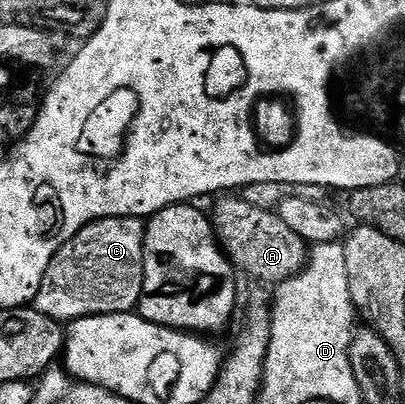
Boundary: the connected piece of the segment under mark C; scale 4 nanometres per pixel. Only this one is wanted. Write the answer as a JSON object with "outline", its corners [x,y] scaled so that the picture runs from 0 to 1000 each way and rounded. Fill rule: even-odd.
{"outline":[[[262,537],[212,557],[121,651],[81,755],[148,800],[242,775],[319,775],[353,728],[358,557],[338,537]]]}

